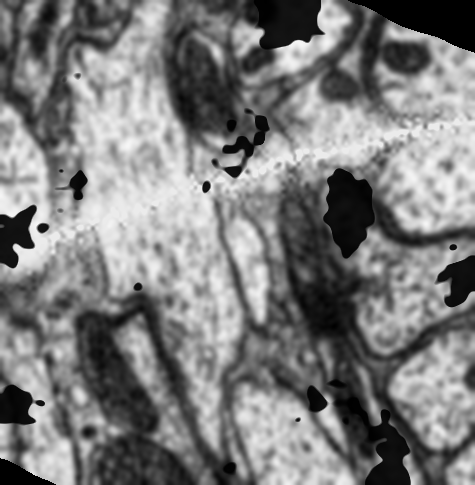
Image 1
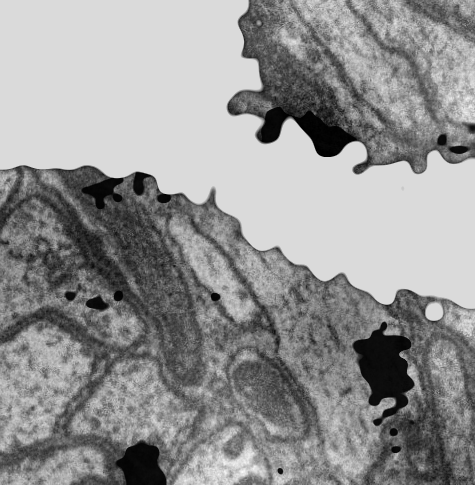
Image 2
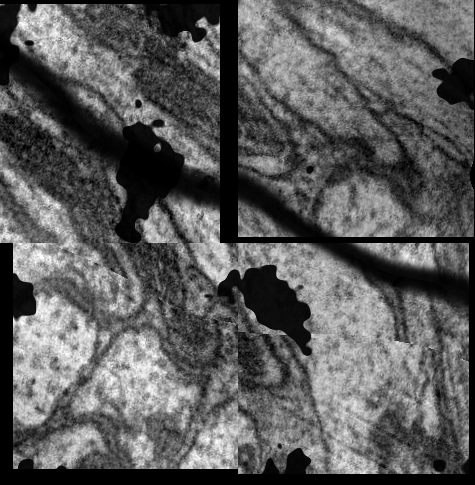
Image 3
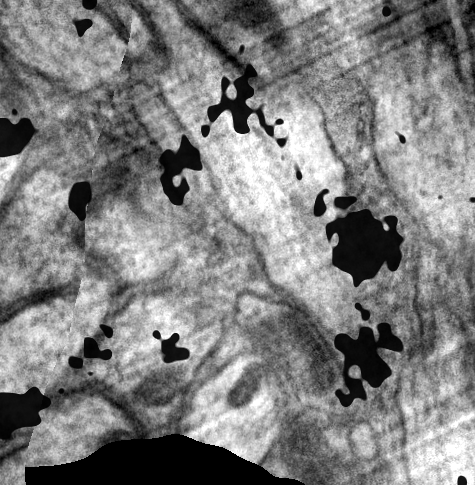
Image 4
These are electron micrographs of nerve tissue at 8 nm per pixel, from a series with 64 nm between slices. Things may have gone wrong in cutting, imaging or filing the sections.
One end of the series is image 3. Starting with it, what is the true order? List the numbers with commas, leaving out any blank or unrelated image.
3, 2, 1, 4

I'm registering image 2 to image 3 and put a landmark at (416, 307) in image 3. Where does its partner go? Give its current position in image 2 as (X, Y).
(447, 383)

